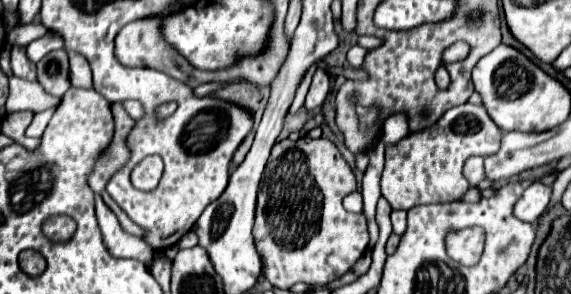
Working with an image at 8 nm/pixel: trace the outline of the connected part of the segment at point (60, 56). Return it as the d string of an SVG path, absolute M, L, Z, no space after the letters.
M56 50L44 56L44 60L38 62L38 82L40 86L56 96L62 98L62 94L70 88L70 78L68 78L68 54L66 50Z

